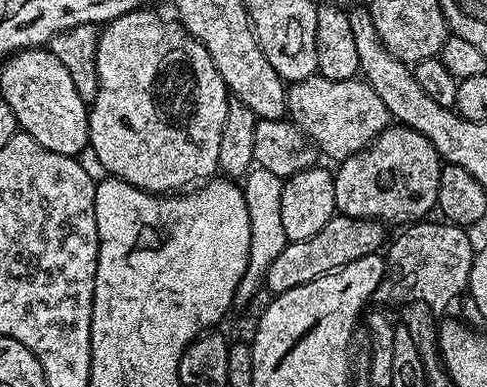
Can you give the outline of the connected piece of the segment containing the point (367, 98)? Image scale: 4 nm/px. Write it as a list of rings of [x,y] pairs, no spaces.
[[[321,76],[295,82],[286,91],[286,113],[323,155],[341,160],[360,152],[378,138],[392,117],[384,101],[369,83],[357,77],[348,80],[328,80]]]

